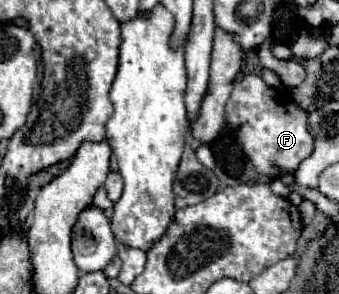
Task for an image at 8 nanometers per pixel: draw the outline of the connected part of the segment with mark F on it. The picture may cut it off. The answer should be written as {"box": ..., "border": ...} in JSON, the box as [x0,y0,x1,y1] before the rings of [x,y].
{"box":[226,74,314,178],"border":[[[244,74],[234,80],[234,90],[226,104],[226,126],[232,130],[236,142],[258,174],[268,178],[294,174],[314,150],[314,136],[308,130],[308,114],[286,92],[278,92],[272,86],[268,92],[268,84],[260,74]]]}

